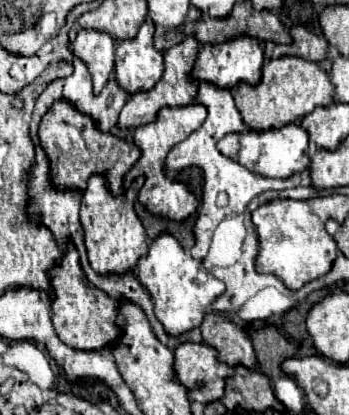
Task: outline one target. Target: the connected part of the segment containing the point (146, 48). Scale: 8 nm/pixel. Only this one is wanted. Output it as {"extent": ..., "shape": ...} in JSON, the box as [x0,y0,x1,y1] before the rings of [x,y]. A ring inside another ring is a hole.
{"extent":[115,17,163,93],"shape":[[[147,17],[133,39],[119,41],[115,51],[115,77],[127,93],[149,91],[163,75],[163,53],[153,45],[155,25]]]}

